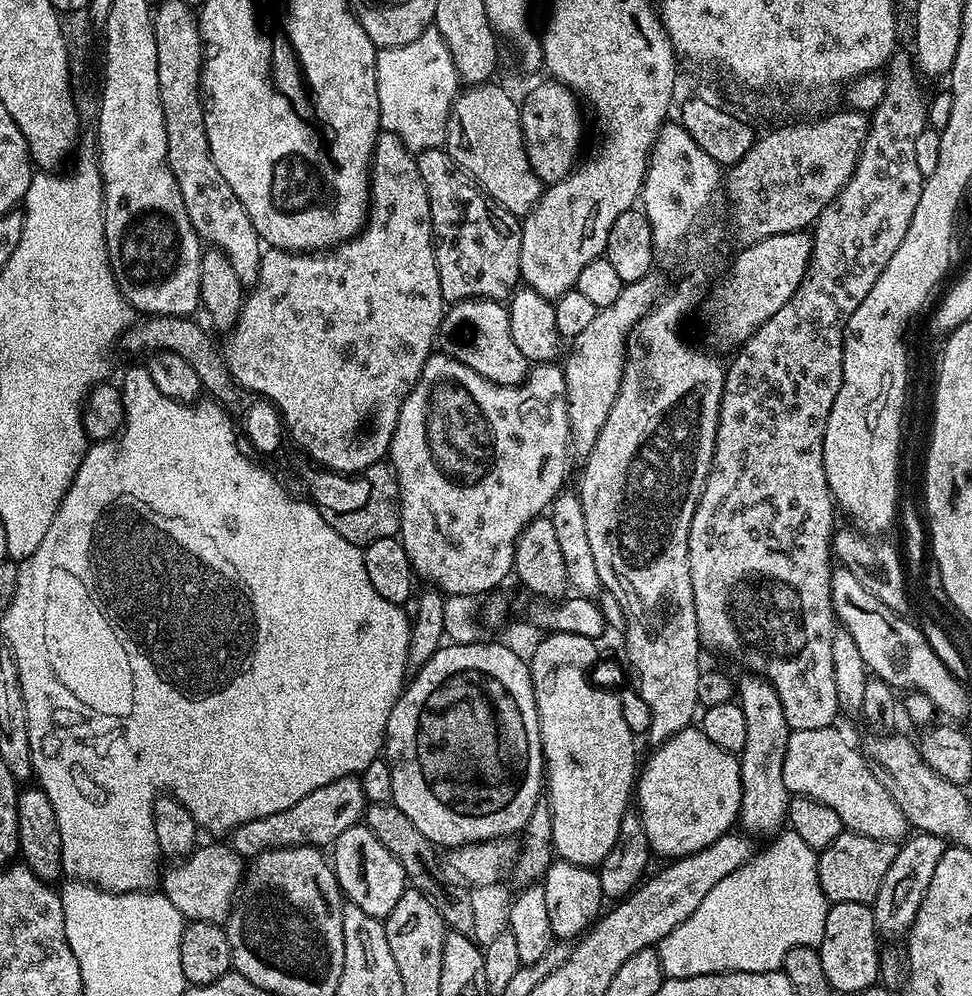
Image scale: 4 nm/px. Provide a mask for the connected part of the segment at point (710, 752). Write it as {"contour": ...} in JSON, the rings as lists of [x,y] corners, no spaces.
{"contour":[[[689,726],[674,734],[664,744],[657,744],[651,749],[652,757],[643,761],[634,785],[634,804],[646,826],[646,838],[649,849],[664,858],[689,856],[718,838],[733,831],[740,815],[742,802],[742,774],[739,759],[733,753],[722,750],[702,734],[699,727]]]}

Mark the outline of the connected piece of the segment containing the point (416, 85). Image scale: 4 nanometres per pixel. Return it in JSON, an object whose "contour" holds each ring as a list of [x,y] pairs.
{"contour":[[[435,26],[418,34],[414,42],[406,42],[406,46],[379,49],[376,53],[376,85],[378,86],[380,127],[383,131],[397,136],[413,154],[419,154],[431,148],[445,147],[450,110],[461,91],[462,81],[454,66],[454,58],[450,58],[450,50]]]}

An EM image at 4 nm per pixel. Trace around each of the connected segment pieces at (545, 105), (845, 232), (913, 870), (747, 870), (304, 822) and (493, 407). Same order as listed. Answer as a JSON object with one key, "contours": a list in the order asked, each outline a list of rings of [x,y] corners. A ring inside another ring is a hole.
{"contours":[[[[551,78],[545,81],[545,84],[534,85],[525,94],[524,100],[522,96],[519,105],[528,162],[541,185],[547,186],[558,182],[576,167],[581,155],[580,139],[584,136],[584,124],[580,121],[581,101],[576,93]]],[[[901,54],[893,55],[890,63],[886,68],[886,79],[888,85],[884,91],[882,102],[878,102],[878,106],[872,109],[870,119],[868,122],[868,133],[864,139],[864,147],[860,149],[860,157],[856,159],[856,169],[852,171],[852,177],[848,179],[846,184],[842,186],[842,190],[829,202],[822,210],[822,214],[816,219],[814,227],[811,229],[810,235],[812,238],[812,257],[808,263],[806,274],[802,278],[802,282],[798,286],[798,290],[794,290],[794,294],[790,298],[790,302],[786,302],[786,306],[782,306],[782,310],[778,310],[778,314],[774,314],[774,318],[770,318],[766,322],[762,322],[762,326],[758,326],[758,330],[753,336],[747,340],[746,343],[739,345],[736,357],[732,360],[732,365],[727,365],[724,374],[724,393],[722,394],[722,402],[720,403],[720,418],[718,420],[718,434],[716,435],[716,445],[714,446],[714,458],[710,466],[710,474],[706,478],[706,486],[702,490],[702,498],[698,502],[698,510],[694,510],[694,522],[690,522],[690,542],[688,543],[688,561],[690,562],[690,582],[694,586],[694,606],[698,614],[698,630],[700,631],[700,639],[705,649],[713,648],[716,652],[725,652],[732,660],[737,660],[738,663],[744,667],[749,673],[757,676],[763,676],[765,680],[771,684],[772,689],[778,694],[778,702],[784,711],[784,717],[788,723],[791,731],[798,730],[818,730],[819,728],[830,728],[837,723],[836,716],[840,712],[840,703],[838,702],[838,690],[834,686],[834,657],[830,651],[830,642],[832,641],[832,634],[834,631],[834,613],[832,611],[832,569],[834,567],[834,553],[832,550],[832,534],[838,527],[838,509],[832,498],[832,491],[826,482],[826,470],[824,469],[824,435],[826,434],[826,422],[830,418],[830,410],[834,406],[834,398],[838,398],[838,390],[842,386],[842,354],[844,353],[844,327],[850,318],[850,314],[854,314],[854,310],[858,310],[858,302],[862,302],[862,298],[866,298],[866,294],[870,294],[870,286],[874,286],[874,282],[878,282],[878,274],[882,274],[882,270],[886,270],[886,262],[890,262],[890,258],[894,255],[894,250],[898,250],[898,245],[901,244],[902,238],[906,238],[906,230],[910,227],[910,218],[914,218],[914,209],[918,206],[918,194],[922,194],[922,186],[924,185],[924,177],[918,174],[918,162],[914,158],[914,141],[918,138],[918,134],[922,134],[922,130],[928,127],[928,105],[926,103],[926,96],[920,93],[921,77],[918,75],[917,69],[914,67],[913,61],[908,60]]],[[[929,832],[909,835],[897,847],[894,862],[890,862],[890,870],[886,870],[886,878],[882,878],[878,894],[871,905],[876,930],[881,937],[903,937],[912,929],[918,906],[922,906],[922,898],[926,898],[926,886],[930,886],[930,878],[934,878],[934,866],[938,866],[945,847],[946,842],[941,836]]],[[[790,830],[781,831],[772,842],[765,852],[757,851],[751,860],[734,870],[734,874],[722,878],[722,882],[702,898],[702,906],[698,906],[682,926],[670,930],[670,934],[660,940],[658,951],[665,977],[681,980],[715,972],[779,972],[786,954],[794,950],[794,946],[819,949],[822,934],[826,934],[830,902],[818,882],[817,849],[806,846],[806,842]]],[[[343,776],[311,791],[288,810],[267,815],[266,818],[242,822],[232,829],[230,846],[239,856],[245,858],[257,856],[267,848],[289,848],[294,845],[326,848],[336,842],[343,830],[348,830],[361,821],[367,804],[359,777]]],[[[433,354],[424,364],[418,382],[410,390],[410,394],[402,402],[398,414],[398,426],[392,435],[388,447],[387,459],[396,473],[396,481],[400,487],[400,530],[398,539],[406,550],[406,558],[410,558],[410,566],[417,577],[429,580],[433,589],[439,590],[445,597],[452,595],[468,595],[482,597],[483,592],[492,592],[507,576],[513,575],[516,563],[516,543],[522,530],[538,516],[549,511],[552,501],[565,491],[568,471],[572,468],[574,453],[570,447],[570,418],[568,417],[568,399],[566,398],[566,378],[563,367],[559,363],[549,362],[529,367],[528,377],[521,384],[495,384],[482,374],[470,370],[470,366],[462,366],[452,356]]]]}

